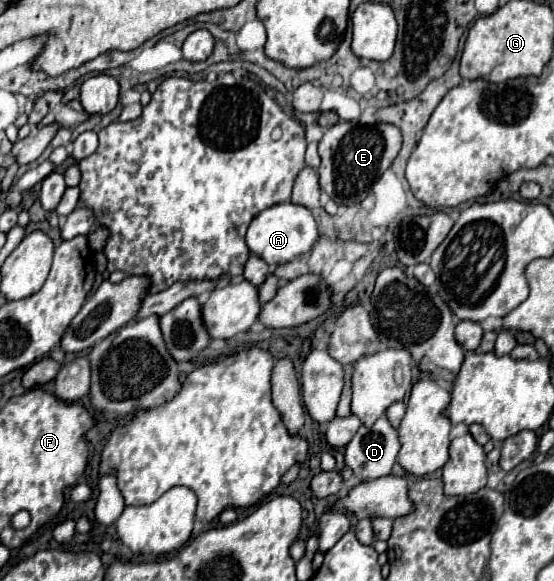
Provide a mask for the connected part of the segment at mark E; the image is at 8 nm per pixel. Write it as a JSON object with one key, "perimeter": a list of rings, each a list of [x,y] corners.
{"perimeter":[[[336,123],[326,129],[324,137],[318,143],[318,153],[322,165],[320,173],[320,187],[338,203],[350,205],[360,203],[372,183],[392,165],[394,157],[398,155],[402,145],[402,135],[394,125],[360,125],[360,123]]]}

